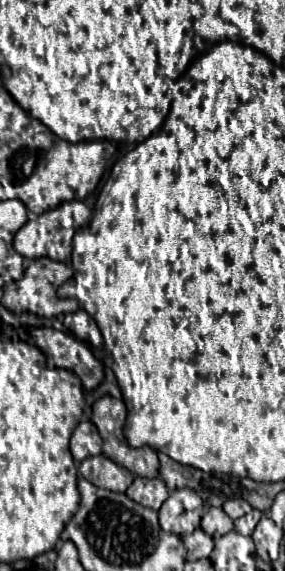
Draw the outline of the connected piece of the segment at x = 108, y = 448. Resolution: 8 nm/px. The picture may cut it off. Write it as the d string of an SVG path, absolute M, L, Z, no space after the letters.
M101 397L95 405L93 405L93 417L91 421L97 425L101 437L103 437L103 455L109 457L111 461L115 461L117 465L129 469L133 475L139 477L147 477L147 479L155 479L159 477L159 459L157 459L157 451L151 447L141 447L141 449L133 449L127 439L123 437L123 425L127 419L127 409L125 403L115 399L115 397Z

